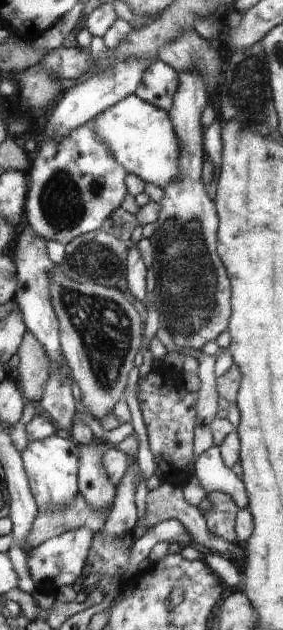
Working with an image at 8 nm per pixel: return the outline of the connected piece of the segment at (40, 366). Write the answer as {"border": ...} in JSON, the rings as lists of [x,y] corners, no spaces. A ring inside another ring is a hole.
{"border":[[[27,331],[18,347],[19,364],[17,383],[23,396],[40,401],[49,378],[49,359],[46,349],[33,333]]]}

